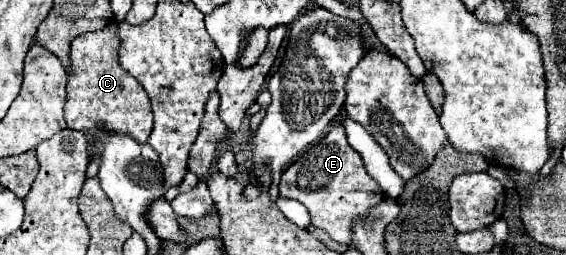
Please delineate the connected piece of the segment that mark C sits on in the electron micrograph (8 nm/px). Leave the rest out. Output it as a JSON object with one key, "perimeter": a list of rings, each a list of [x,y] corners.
{"perimeter":[[[109,23],[103,31],[79,35],[71,43],[71,73],[67,81],[67,103],[65,103],[65,119],[67,127],[87,131],[95,139],[95,155],[87,167],[87,177],[97,175],[99,165],[99,141],[97,141],[97,125],[109,127],[113,133],[125,133],[135,137],[139,143],[145,143],[153,129],[153,113],[151,101],[141,87],[141,83],[131,77],[117,61],[117,23]]]}

